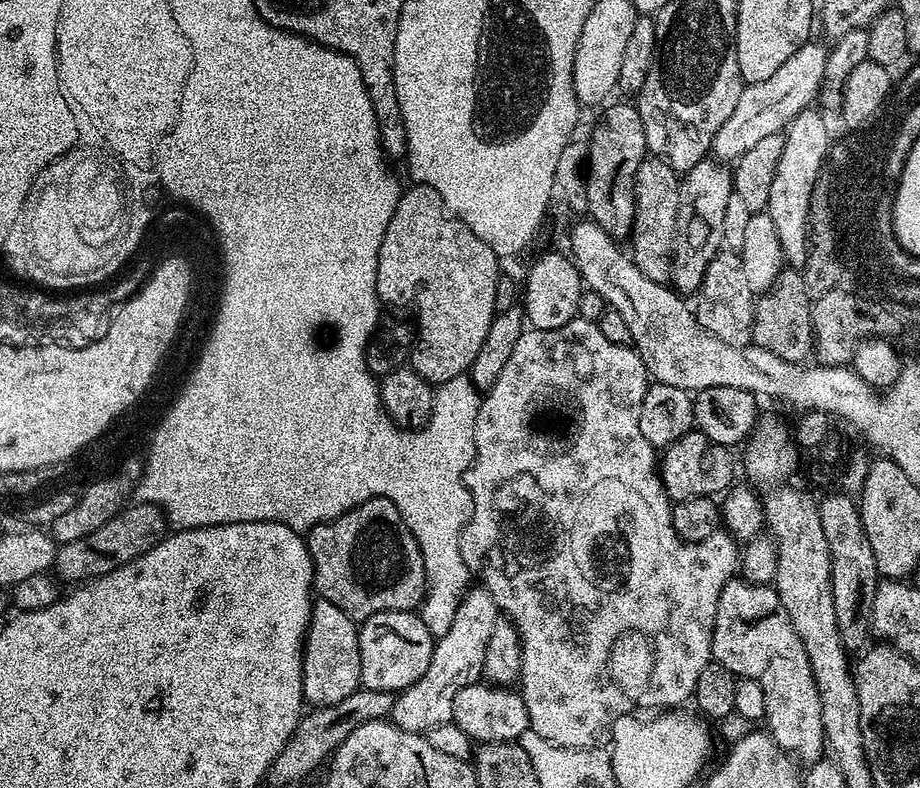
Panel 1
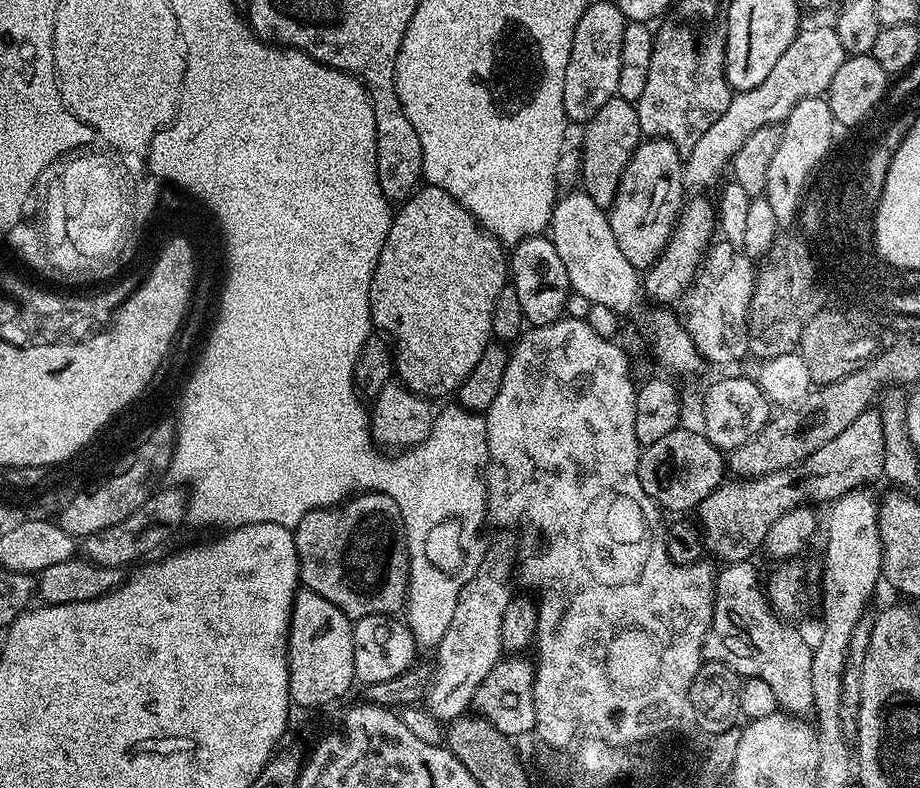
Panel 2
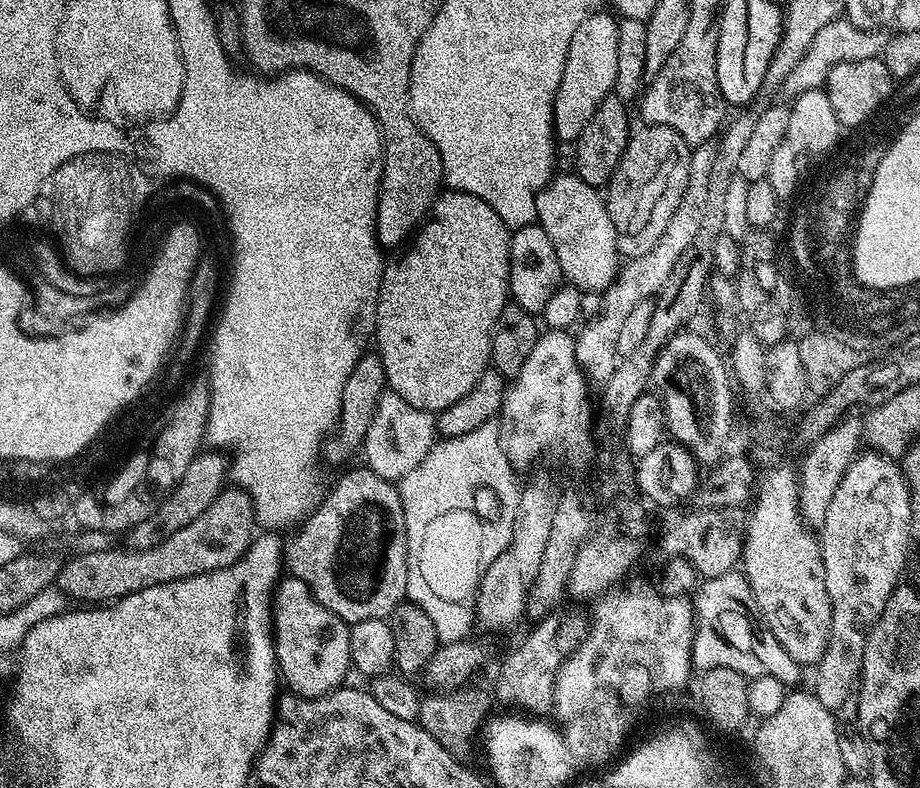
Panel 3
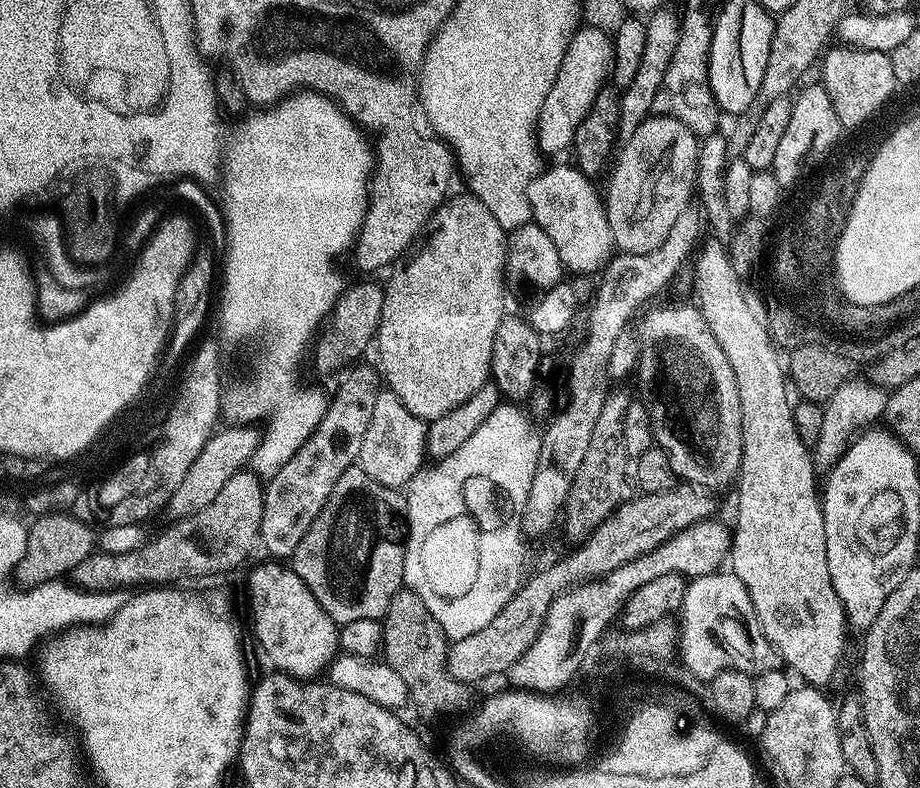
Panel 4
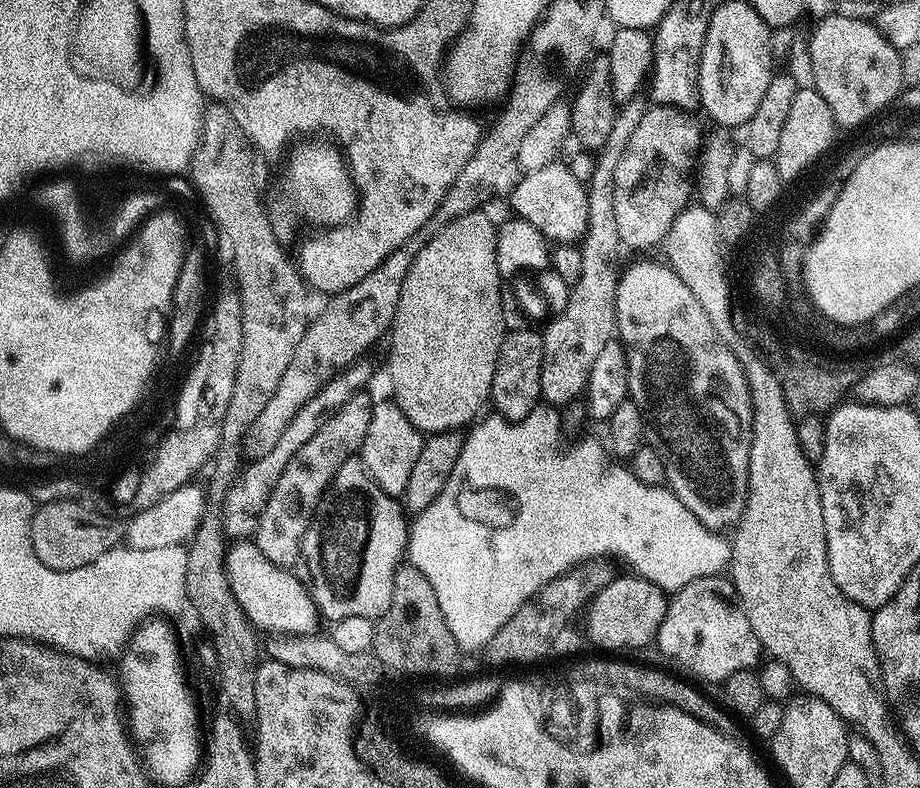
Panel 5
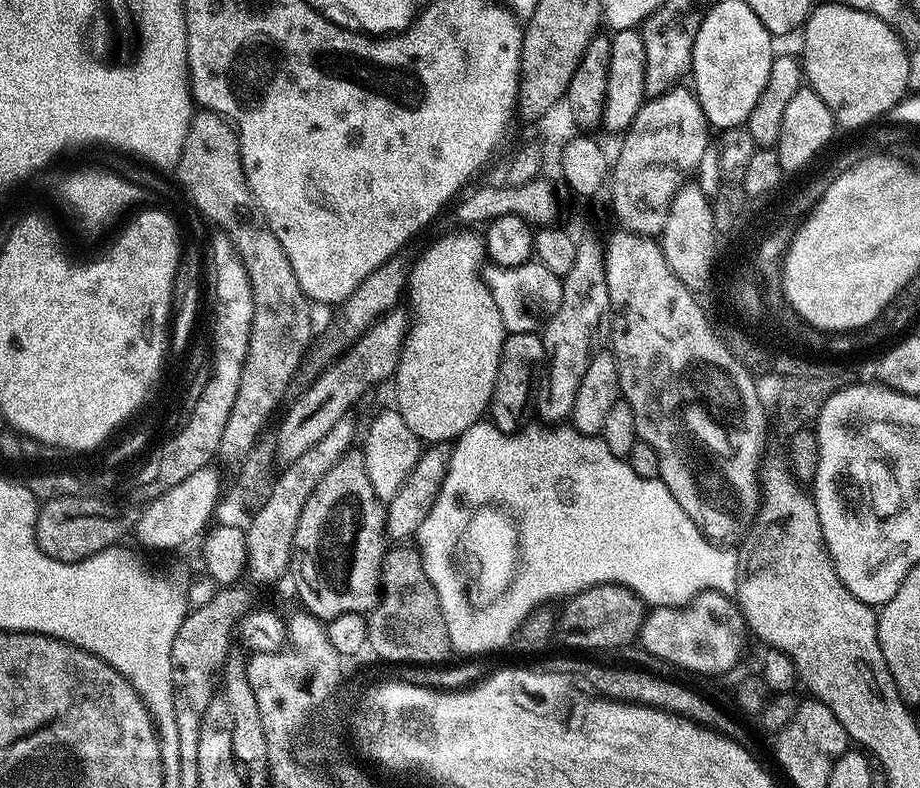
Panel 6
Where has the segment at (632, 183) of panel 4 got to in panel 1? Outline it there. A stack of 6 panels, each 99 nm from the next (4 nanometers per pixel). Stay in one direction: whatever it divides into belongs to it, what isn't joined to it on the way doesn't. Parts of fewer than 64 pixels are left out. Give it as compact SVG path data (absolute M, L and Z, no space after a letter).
M645 158L636 171L634 202L636 213L630 237L630 255L638 270L650 278L650 282L667 285L672 279L672 247L676 241L676 223L680 205L681 177L665 160Z

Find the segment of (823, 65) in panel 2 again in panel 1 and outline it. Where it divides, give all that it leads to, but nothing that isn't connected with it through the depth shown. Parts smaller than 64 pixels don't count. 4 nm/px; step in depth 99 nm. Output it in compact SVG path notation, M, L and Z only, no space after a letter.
M809 42L801 46L797 52L790 54L770 78L762 78L762 82L745 84L738 98L738 106L722 122L718 134L714 134L711 155L720 162L735 162L740 159L754 142L767 138L770 134L784 132L792 119L800 111L809 107L819 97L824 82L824 71L829 54L827 47Z

